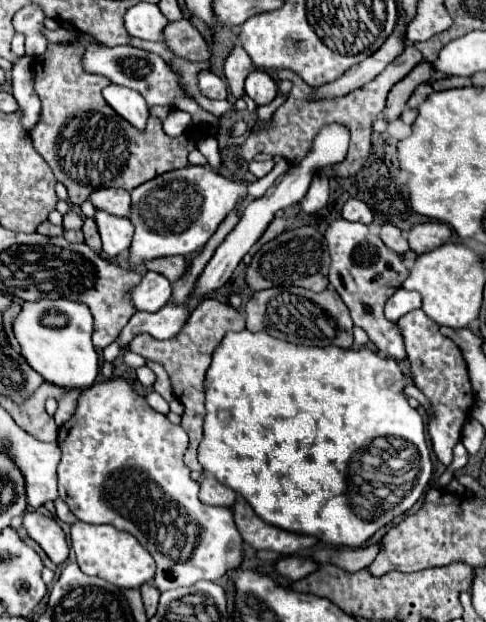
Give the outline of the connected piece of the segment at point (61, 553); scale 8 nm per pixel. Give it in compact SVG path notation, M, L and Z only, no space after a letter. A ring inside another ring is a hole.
M26 512L22 518L28 536L40 544L54 564L62 564L68 558L68 544L60 524L42 512Z

